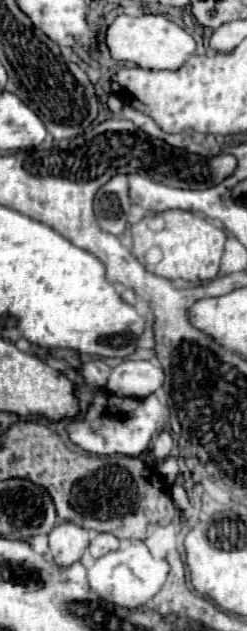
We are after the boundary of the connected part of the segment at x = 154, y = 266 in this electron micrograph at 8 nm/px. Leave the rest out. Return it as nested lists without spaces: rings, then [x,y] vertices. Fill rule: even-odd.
[[[167,210],[161,214],[165,220],[165,228],[159,232],[149,230],[143,222],[139,226],[133,226],[133,252],[137,260],[155,276],[163,276],[169,280],[183,278],[189,282],[207,282],[217,278],[219,264],[223,256],[223,248],[227,242],[227,236],[221,228],[209,224],[203,216],[187,212],[187,210]],[[157,248],[161,252],[159,262],[149,262],[147,252]]]

